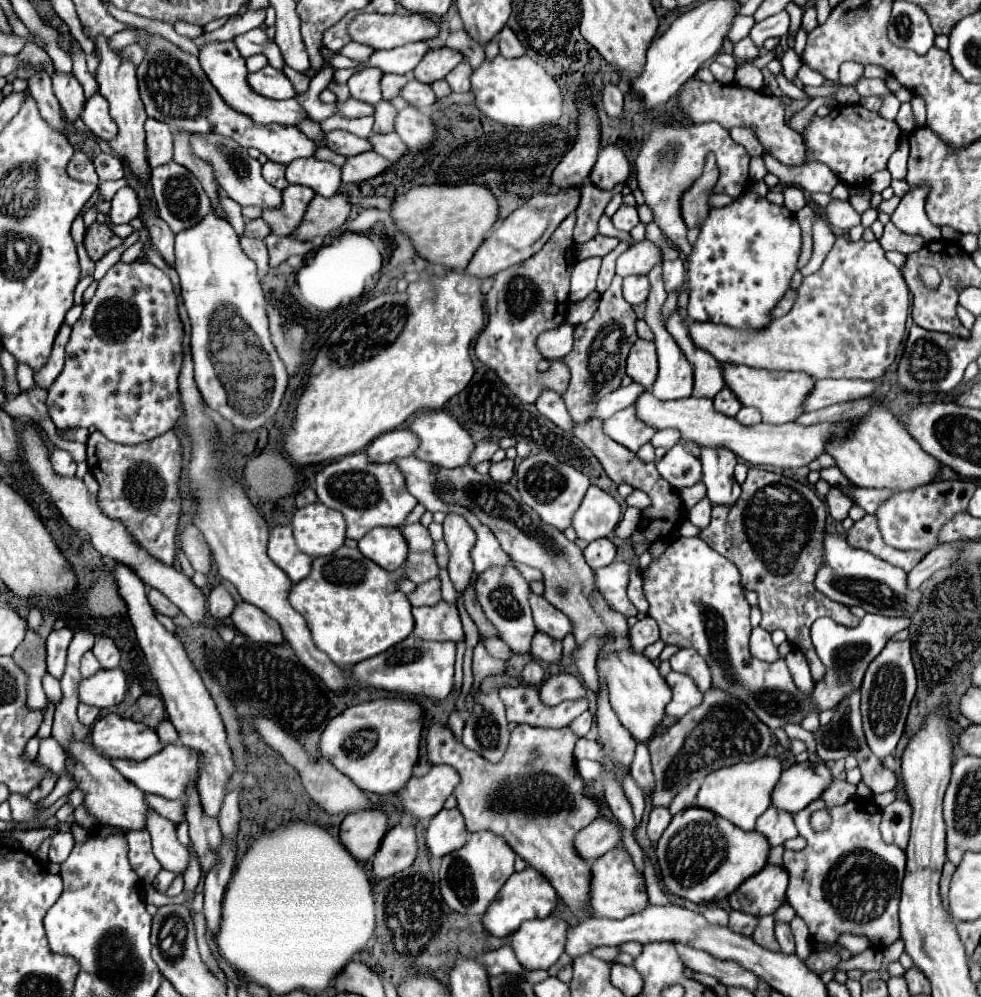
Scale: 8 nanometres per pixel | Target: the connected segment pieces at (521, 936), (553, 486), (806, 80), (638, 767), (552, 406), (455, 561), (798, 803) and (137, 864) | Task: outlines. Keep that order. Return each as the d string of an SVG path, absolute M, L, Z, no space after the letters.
M547 916L543 920L527 920L511 936L517 960L527 970L549 970L565 952L565 920Z
M539 452L539 454L531 454L529 458L525 458L515 470L515 478L517 478L521 500L527 506L531 506L545 524L551 524L559 530L565 530L571 526L573 514L581 506L581 500L591 484L583 472L575 470L567 462L557 460L551 452Z
M805 64L799 68L799 80L801 80L805 86L821 86L821 84L825 82L825 78L823 78L819 72L811 70L811 68L805 66Z
M637 744L637 752L635 752L635 760L631 766L631 776L637 782L637 786L643 790L645 796L651 796L655 790L655 778L651 772L651 760L649 760L649 752L645 744Z
M543 390L543 394L539 396L537 400L537 410L549 418L555 426L559 426L561 430L565 432L573 432L573 420L565 408L565 402L563 398L557 394L557 392L551 392L551 390Z
M447 514L443 522L443 534L445 534L447 548L451 552L451 560L449 560L451 582L455 590L463 590L469 584L473 572L471 550L475 546L477 536L461 514Z
M807 760L803 764L793 764L783 770L771 794L771 804L779 810L797 814L815 798L819 798L829 782L831 770L823 762Z
M143 830L143 832L127 832L127 842L129 842L131 868L137 872L137 876L143 882L147 882L147 884L153 882L153 878L161 870L161 864L153 854L149 832L147 830Z

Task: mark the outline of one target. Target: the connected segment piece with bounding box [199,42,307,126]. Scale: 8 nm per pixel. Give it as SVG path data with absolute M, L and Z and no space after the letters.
M219 42L219 44L205 44L201 48L199 54L201 60L201 68L207 74L207 78L211 80L211 84L215 86L215 90L219 92L219 96L225 100L225 104L229 104L233 110L237 110L239 114L251 118L255 124L265 126L265 124L281 124L281 126L297 126L299 122L307 120L307 112L299 106L299 102L295 98L289 98L285 102L281 100L267 100L263 96L255 96L255 92L251 92L247 88L247 66L245 66L245 58L239 56L239 50L235 48L233 42Z

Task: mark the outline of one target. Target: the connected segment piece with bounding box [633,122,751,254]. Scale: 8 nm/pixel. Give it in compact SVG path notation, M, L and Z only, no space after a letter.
M715 122L703 124L663 124L655 126L649 138L641 144L639 154L633 162L637 186L645 196L645 204L653 210L655 222L661 228L663 236L681 252L691 252L691 244L687 242L687 226L681 216L681 198L695 184L695 180L703 174L707 154L715 154L719 166L719 180L711 192L729 194L731 198L741 196L751 180L749 180L749 154L743 146L735 144L725 128Z

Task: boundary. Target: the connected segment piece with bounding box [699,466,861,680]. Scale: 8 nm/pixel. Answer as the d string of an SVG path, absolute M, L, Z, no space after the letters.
M755 466L749 468L741 490L735 504L713 506L713 520L699 532L699 538L715 552L735 562L741 572L743 590L753 590L759 596L763 612L761 626L769 632L781 628L787 634L787 640L805 654L813 680L821 680L825 668L811 644L811 624L821 616L829 616L843 626L857 626L861 622L847 606L819 594L813 584L815 574L823 564L827 506L813 488Z

